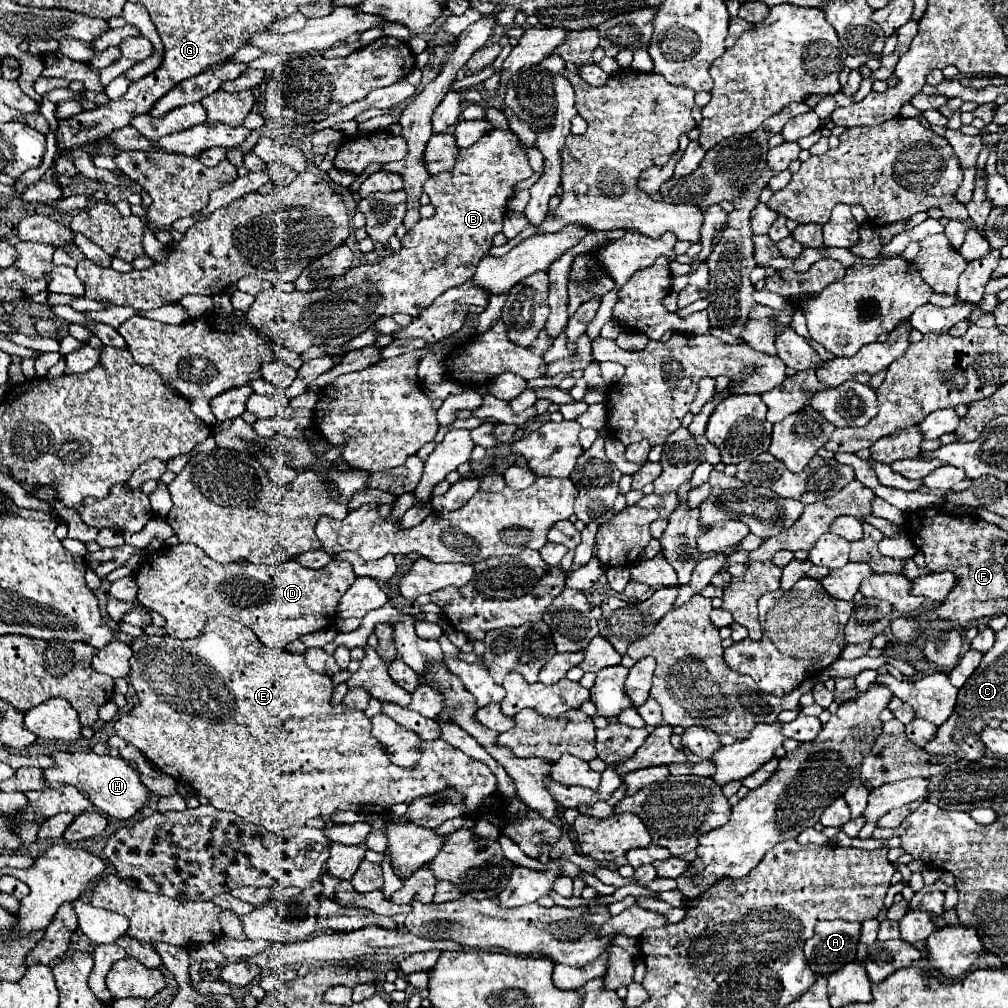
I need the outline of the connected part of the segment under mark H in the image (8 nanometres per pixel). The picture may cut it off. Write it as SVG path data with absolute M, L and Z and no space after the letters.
M53 752L53 758L55 766L45 770L45 778L51 788L61 784L73 784L79 790L85 790L85 794L99 810L117 820L127 820L149 804L151 792L141 782L141 774L131 768L123 758L99 756L95 752Z

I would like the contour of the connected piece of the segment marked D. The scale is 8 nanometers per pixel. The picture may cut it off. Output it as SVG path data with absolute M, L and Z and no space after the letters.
M177 544L177 546L163 546L147 554L141 562L141 568L135 574L135 582L139 586L137 600L143 606L159 612L165 618L167 634L177 640L197 638L203 632L207 618L223 614L231 620L249 626L265 646L285 648L295 638L329 628L335 622L335 608L345 590L355 582L355 572L347 560L331 560L321 570L303 568L295 562L281 562L277 566L265 566L265 564L239 566L235 562L219 564L213 562L195 544Z

